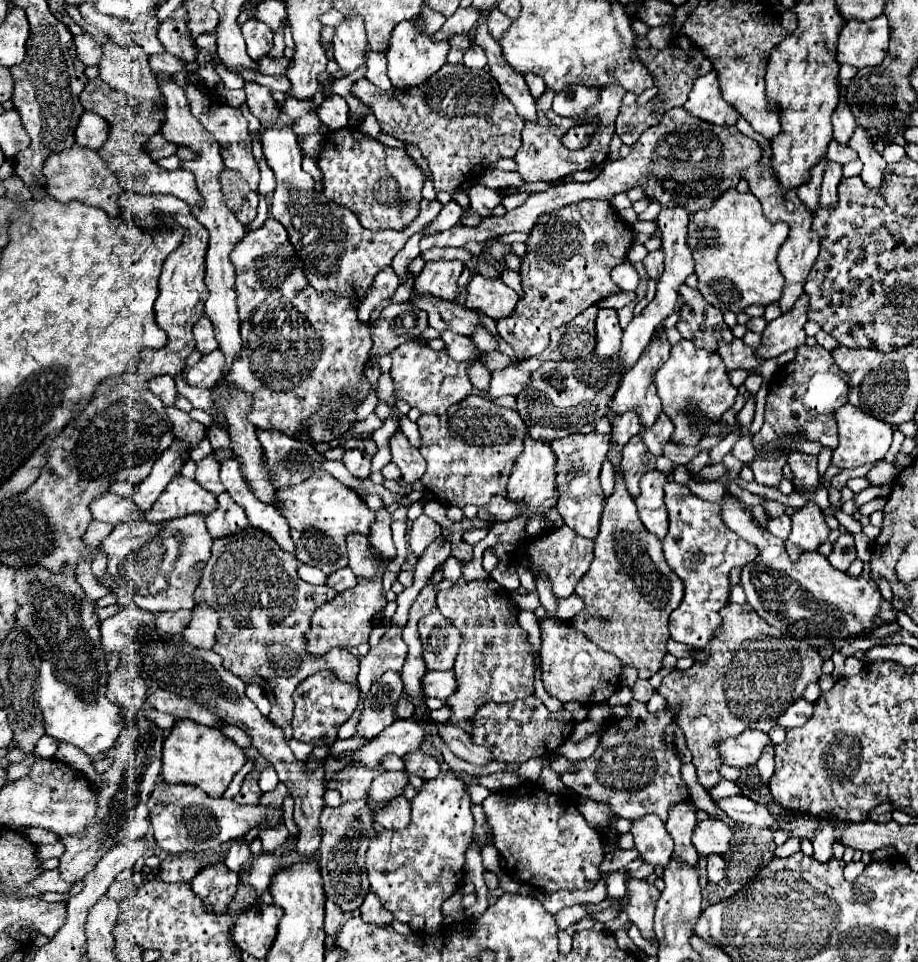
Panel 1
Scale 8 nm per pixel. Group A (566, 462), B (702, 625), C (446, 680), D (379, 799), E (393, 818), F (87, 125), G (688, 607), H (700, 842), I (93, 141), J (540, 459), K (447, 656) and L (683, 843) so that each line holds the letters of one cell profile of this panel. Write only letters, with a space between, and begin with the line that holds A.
A
B G
C
D
E
F I
H
J
K
L

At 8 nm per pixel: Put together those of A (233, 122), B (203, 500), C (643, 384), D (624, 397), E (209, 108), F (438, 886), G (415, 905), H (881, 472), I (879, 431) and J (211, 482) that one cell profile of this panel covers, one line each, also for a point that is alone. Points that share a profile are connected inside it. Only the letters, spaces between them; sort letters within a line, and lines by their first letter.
A E
B
C D
F G
H
I
J

